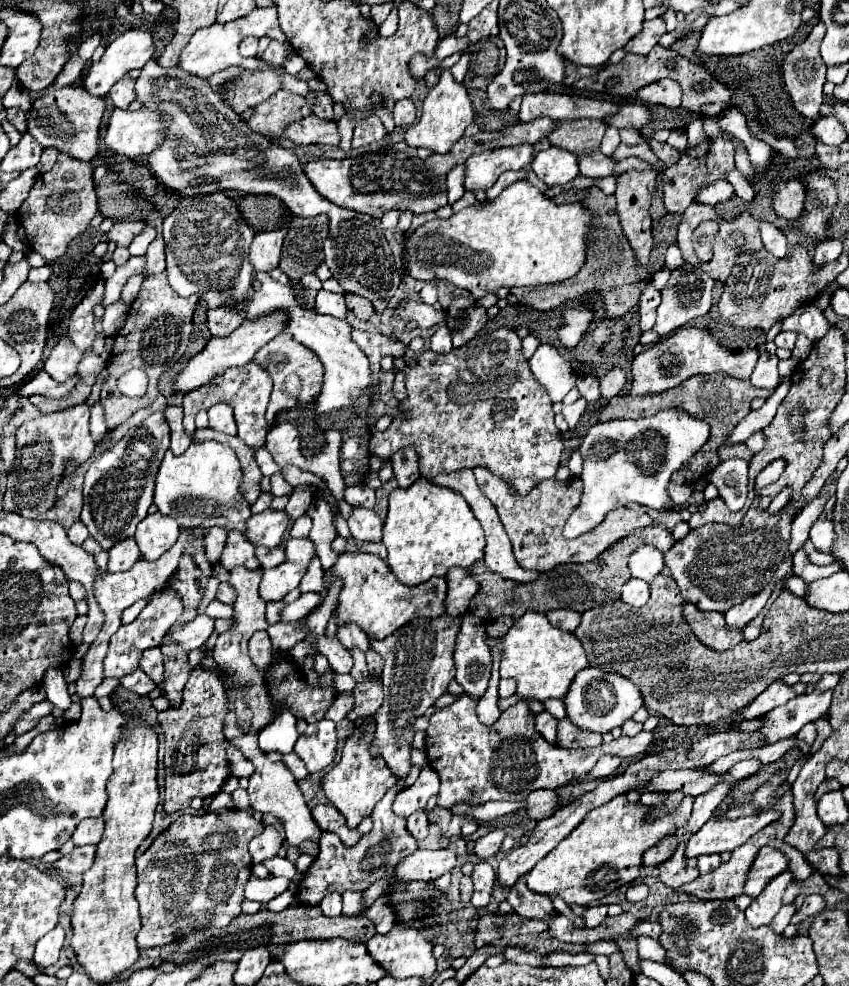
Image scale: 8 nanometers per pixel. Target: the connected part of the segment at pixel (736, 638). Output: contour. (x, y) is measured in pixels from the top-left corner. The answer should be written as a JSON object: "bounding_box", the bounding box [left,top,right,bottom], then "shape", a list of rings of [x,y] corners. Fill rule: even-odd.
{"bounding_box":[684,604,744,652],"shape":[[[686,604],[684,606],[684,616],[694,634],[698,636],[700,642],[708,644],[712,650],[724,652],[734,648],[744,640],[742,630],[728,630],[724,622],[724,614],[716,612],[700,612],[696,606]]]}

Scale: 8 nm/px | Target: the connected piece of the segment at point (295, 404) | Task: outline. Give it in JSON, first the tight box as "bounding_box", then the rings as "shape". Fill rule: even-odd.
{"bounding_box":[254,332,324,422],"shape":[[[284,332],[284,334],[280,334],[280,336],[276,336],[272,342],[268,342],[266,346],[262,346],[262,348],[256,352],[254,360],[260,362],[260,366],[264,366],[264,370],[268,370],[268,374],[270,374],[272,380],[274,380],[274,390],[272,390],[270,404],[268,404],[268,410],[266,410],[268,422],[274,422],[276,416],[278,416],[280,412],[284,412],[284,410],[310,406],[310,404],[320,396],[320,392],[322,392],[322,382],[324,382],[324,366],[320,364],[320,360],[316,358],[316,354],[314,354],[310,348],[306,348],[304,344],[296,342],[296,340],[292,338],[292,334]],[[292,372],[296,372],[296,374],[302,378],[302,382],[304,382],[304,388],[302,388],[302,394],[300,394],[298,400],[290,400],[290,398],[286,398],[286,396],[282,394],[284,378],[286,378],[288,374],[292,374]]]}

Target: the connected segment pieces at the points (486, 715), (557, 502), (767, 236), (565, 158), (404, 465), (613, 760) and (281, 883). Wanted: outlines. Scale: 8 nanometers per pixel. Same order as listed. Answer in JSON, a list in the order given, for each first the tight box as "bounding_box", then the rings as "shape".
[{"bounding_box":[476,676,502,724],"shape":[[[492,676],[490,680],[490,686],[484,694],[484,698],[478,700],[478,706],[476,706],[476,712],[478,712],[478,718],[484,722],[484,724],[494,724],[502,710],[498,708],[498,680]]]},{"bounding_box":[474,468,654,572],"shape":[[[474,468],[474,476],[482,492],[492,500],[492,504],[498,508],[498,514],[502,518],[502,524],[512,540],[512,548],[516,554],[516,560],[520,566],[546,572],[558,564],[584,564],[596,560],[604,550],[608,550],[618,540],[634,534],[636,530],[642,530],[654,520],[644,510],[630,510],[626,506],[612,508],[604,522],[600,522],[590,532],[580,534],[574,540],[564,538],[562,528],[572,514],[572,510],[580,504],[582,498],[582,480],[578,476],[572,476],[566,482],[558,482],[554,478],[538,482],[530,494],[518,496],[508,482],[492,474],[488,468]]]},{"bounding_box":[760,222,788,258],"shape":[[[760,222],[760,234],[762,234],[762,242],[764,242],[764,248],[768,252],[772,252],[774,256],[778,258],[786,258],[788,256],[788,242],[786,242],[786,236],[772,224],[768,222]]]},{"bounding_box":[532,146,580,186],"shape":[[[550,146],[538,152],[532,160],[532,170],[546,186],[568,184],[570,180],[574,180],[580,174],[576,156],[556,146]]]},{"bounding_box":[392,446,420,488],"shape":[[[412,446],[398,450],[392,458],[392,468],[396,474],[396,482],[400,488],[410,488],[418,478],[420,478],[420,470],[418,470],[418,454]]]},{"bounding_box":[590,756,622,778],"shape":[[[602,756],[598,762],[596,762],[596,766],[592,768],[592,772],[590,772],[590,776],[592,778],[606,778],[606,776],[610,776],[618,766],[620,766],[620,762],[622,762],[622,758],[618,758],[618,756]]]},{"bounding_box":[244,876,290,904],"shape":[[[252,876],[245,886],[244,895],[248,900],[266,904],[272,898],[276,898],[278,894],[286,892],[288,886],[290,886],[288,878],[264,878],[264,880],[260,880],[260,878]]]}]

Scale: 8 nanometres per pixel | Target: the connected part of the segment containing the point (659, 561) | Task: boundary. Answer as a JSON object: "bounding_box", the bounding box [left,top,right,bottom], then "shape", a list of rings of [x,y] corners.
{"bounding_box":[630,546,666,582],"shape":[[[640,546],[632,556],[630,556],[630,572],[634,578],[640,578],[644,582],[652,582],[662,570],[666,568],[664,564],[664,554],[656,550],[654,546]]]}

